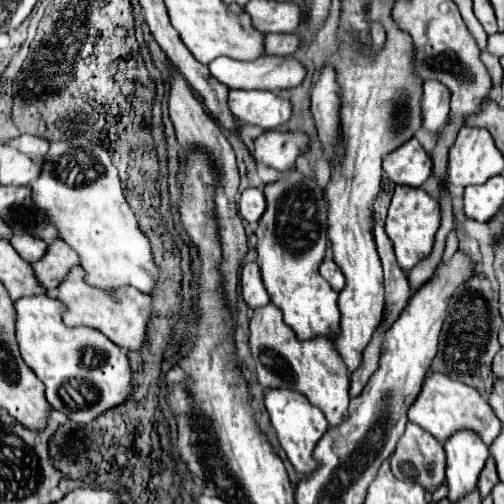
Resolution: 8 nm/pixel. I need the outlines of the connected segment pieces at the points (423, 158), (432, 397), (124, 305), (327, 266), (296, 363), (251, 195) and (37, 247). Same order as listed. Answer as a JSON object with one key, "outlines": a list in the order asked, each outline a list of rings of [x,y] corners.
{"outlines":[[[[411,138],[385,156],[383,170],[395,184],[421,186],[431,176],[431,158],[421,148],[417,138]]],[[[437,372],[427,374],[421,394],[409,408],[409,422],[427,430],[439,442],[445,442],[445,438],[449,434],[455,434],[457,430],[473,430],[475,434],[481,434],[481,440],[485,444],[491,444],[495,436],[501,432],[499,418],[475,388],[455,382],[451,378],[445,378],[445,374],[437,374]]],[[[75,266],[69,276],[61,282],[57,288],[57,300],[61,300],[67,306],[67,312],[63,314],[63,322],[67,326],[89,326],[105,334],[113,344],[125,348],[125,350],[141,350],[147,334],[147,324],[151,318],[151,296],[143,294],[135,288],[121,288],[117,290],[119,302],[115,302],[107,292],[93,288],[85,282],[85,270],[81,266]]],[[[325,258],[325,260],[321,262],[319,274],[321,274],[321,276],[331,284],[331,288],[337,290],[337,292],[345,286],[345,276],[343,276],[341,268],[339,268],[331,258]]],[[[267,304],[263,308],[257,308],[253,318],[251,318],[251,336],[249,336],[249,346],[251,346],[251,354],[257,366],[257,380],[263,388],[289,388],[289,390],[297,390],[299,394],[307,396],[307,400],[321,408],[325,418],[329,420],[331,426],[337,426],[345,420],[345,414],[349,414],[349,372],[345,362],[341,360],[339,352],[335,350],[335,346],[327,340],[327,338],[313,338],[307,342],[297,340],[297,336],[293,334],[293,330],[283,322],[281,310],[273,304]]],[[[247,188],[241,194],[241,202],[239,202],[239,214],[241,218],[245,218],[249,224],[257,224],[259,218],[265,212],[265,196],[261,188]]],[[[15,234],[15,236],[11,238],[11,246],[13,246],[13,248],[17,250],[17,254],[19,254],[25,262],[29,262],[29,264],[39,262],[39,260],[45,256],[45,250],[47,250],[47,244],[45,244],[45,242],[41,242],[39,238],[33,238],[33,236],[29,236],[29,234],[23,234],[23,236]]]]}

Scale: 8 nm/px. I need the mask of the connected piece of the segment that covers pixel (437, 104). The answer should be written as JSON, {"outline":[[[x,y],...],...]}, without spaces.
{"outline":[[[437,80],[423,82],[423,98],[421,98],[423,128],[427,128],[431,134],[441,132],[441,128],[447,124],[449,98],[451,94],[445,84]]]}

